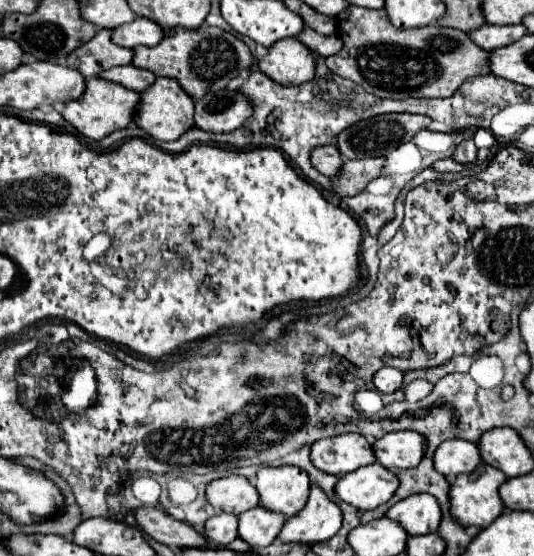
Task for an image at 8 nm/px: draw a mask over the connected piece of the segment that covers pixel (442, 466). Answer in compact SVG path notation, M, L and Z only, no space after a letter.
M446 440L434 454L434 466L446 478L454 478L462 472L472 472L482 462L478 444L468 440Z

